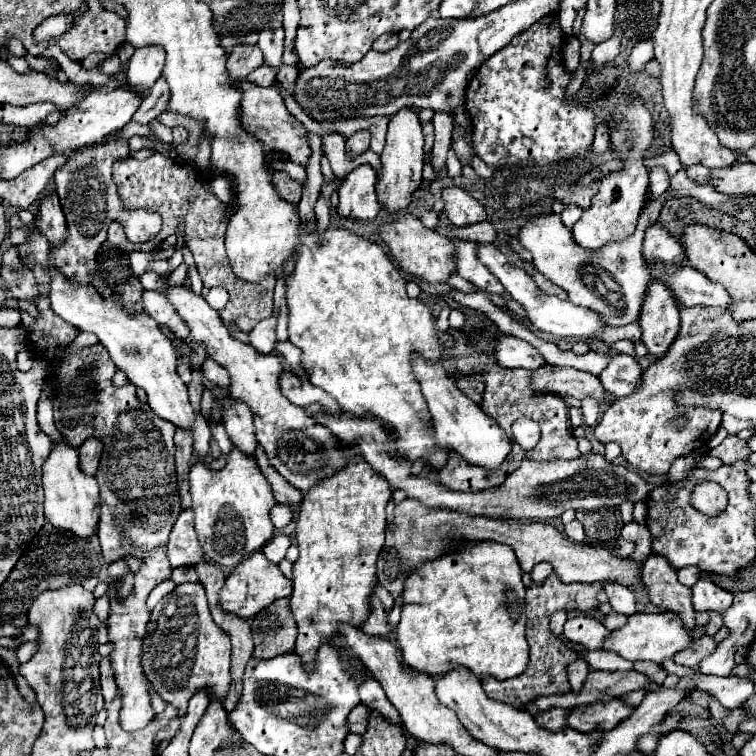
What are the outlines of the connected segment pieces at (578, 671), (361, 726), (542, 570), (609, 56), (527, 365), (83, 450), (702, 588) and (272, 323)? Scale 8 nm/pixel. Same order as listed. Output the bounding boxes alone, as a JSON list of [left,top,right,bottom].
[[567,658,589,692],[349,704,371,734],[531,562,553,584],[591,36,621,66],[493,336,549,370],[79,438,103,476],[693,578,733,614],[249,316,277,354]]

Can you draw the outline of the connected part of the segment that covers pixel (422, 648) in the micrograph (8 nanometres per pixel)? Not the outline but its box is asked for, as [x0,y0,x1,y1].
[397,542,529,680]

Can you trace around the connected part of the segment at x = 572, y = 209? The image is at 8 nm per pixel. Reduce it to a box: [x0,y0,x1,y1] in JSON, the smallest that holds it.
[561,206,583,228]

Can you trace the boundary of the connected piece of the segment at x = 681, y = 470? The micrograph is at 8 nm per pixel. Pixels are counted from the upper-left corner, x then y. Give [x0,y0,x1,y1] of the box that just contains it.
[669,456,695,482]

